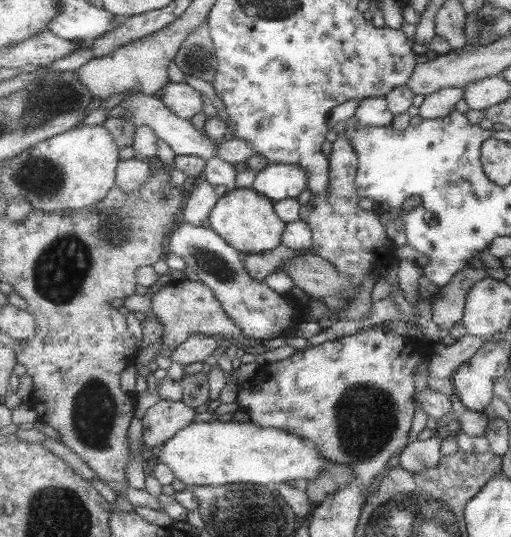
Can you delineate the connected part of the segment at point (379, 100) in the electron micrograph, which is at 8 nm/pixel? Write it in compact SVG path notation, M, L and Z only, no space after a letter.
M385 97L367 98L367 100L361 102L353 119L349 119L349 121L341 123L340 126L337 125L337 127L333 127L330 130L333 130L339 136L346 135L347 128L351 128L351 126L379 126L387 128L387 126L392 126L393 116Z

